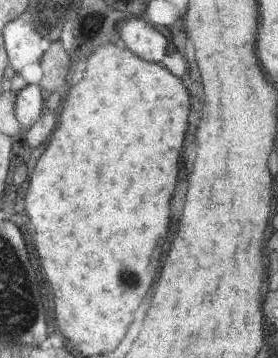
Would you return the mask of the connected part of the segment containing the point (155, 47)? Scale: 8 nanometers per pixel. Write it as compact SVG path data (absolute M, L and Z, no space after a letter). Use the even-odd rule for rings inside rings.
M128 18L124 26L120 26L120 38L125 47L136 56L150 62L160 62L166 54L166 38L164 32L154 27L146 18Z

